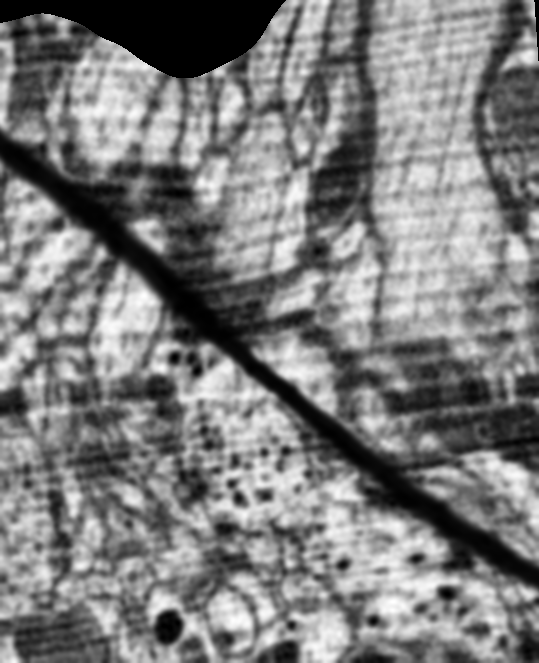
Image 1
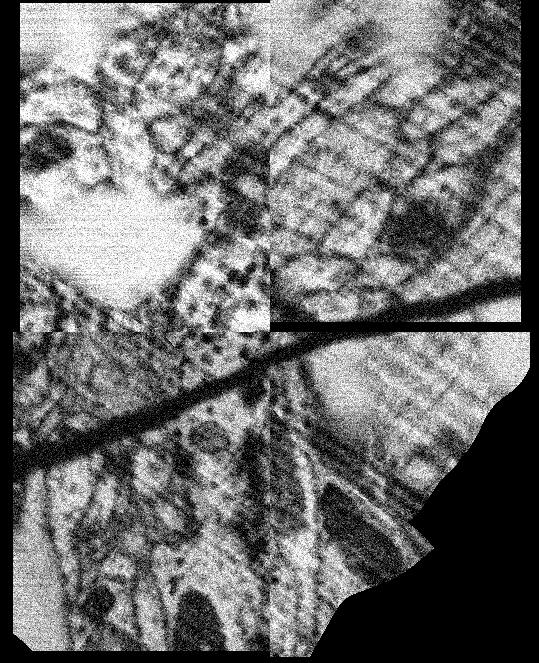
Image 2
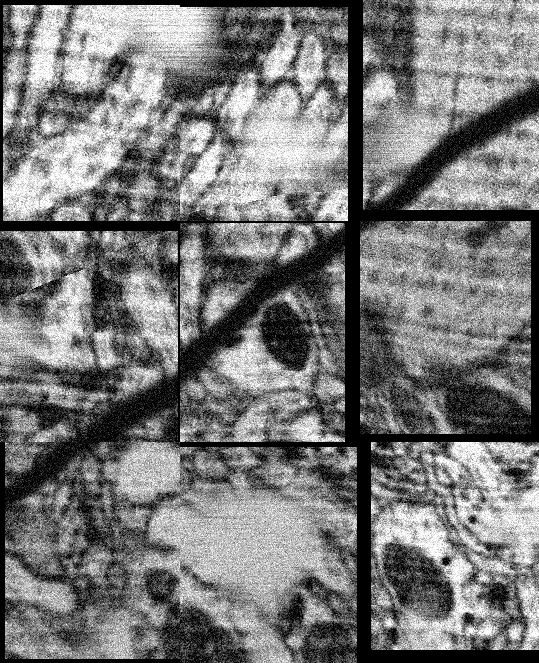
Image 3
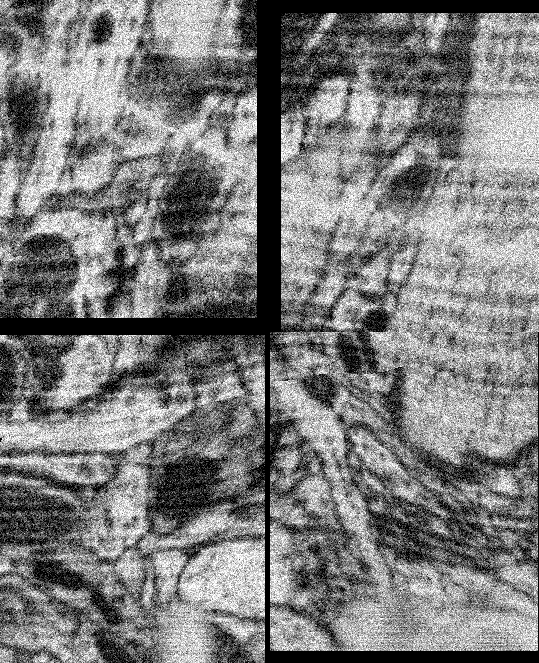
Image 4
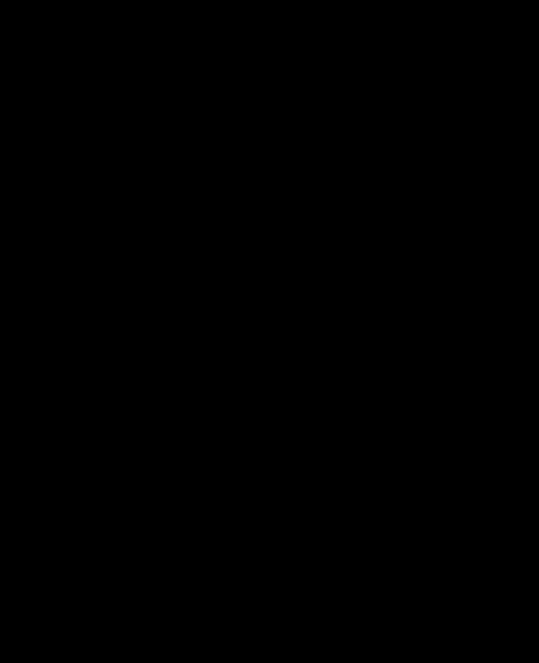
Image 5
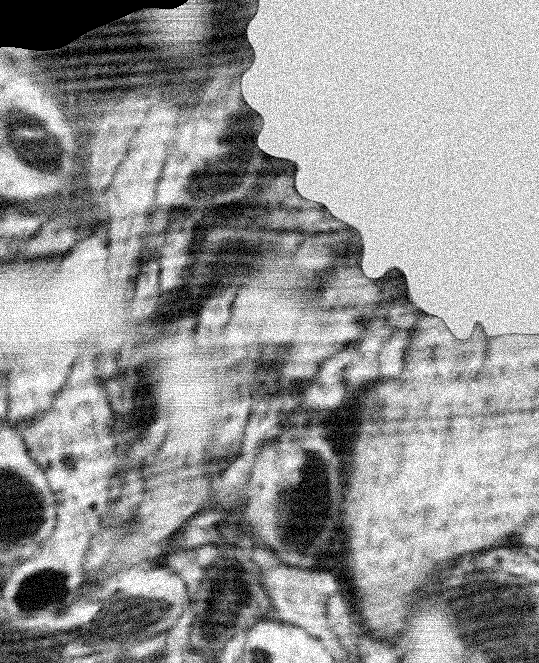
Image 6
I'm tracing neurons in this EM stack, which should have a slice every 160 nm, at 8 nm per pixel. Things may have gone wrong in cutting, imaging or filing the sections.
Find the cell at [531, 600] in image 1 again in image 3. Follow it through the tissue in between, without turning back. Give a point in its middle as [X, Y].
[475, 513]

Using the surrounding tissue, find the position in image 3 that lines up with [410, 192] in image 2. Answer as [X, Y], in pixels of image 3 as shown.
[339, 114]

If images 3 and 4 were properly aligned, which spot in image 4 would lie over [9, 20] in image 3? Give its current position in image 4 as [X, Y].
[14, 34]

